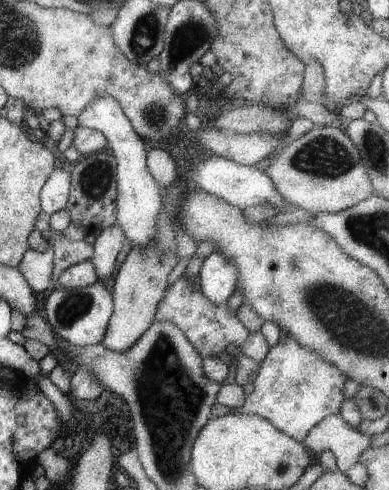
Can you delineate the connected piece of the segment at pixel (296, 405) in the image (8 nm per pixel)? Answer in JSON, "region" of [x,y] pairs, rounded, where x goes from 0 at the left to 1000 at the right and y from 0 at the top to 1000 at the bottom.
{"region":[[[725,680],[725,686],[692,708],[684,727],[666,739],[658,771],[648,780],[648,802],[630,806],[627,824],[609,839],[635,847],[663,847],[735,890],[774,902],[792,880],[835,849],[871,841],[874,820],[884,812],[877,792],[889,771],[892,767],[874,759],[864,745],[828,735],[817,720],[766,702],[746,684]]]}

